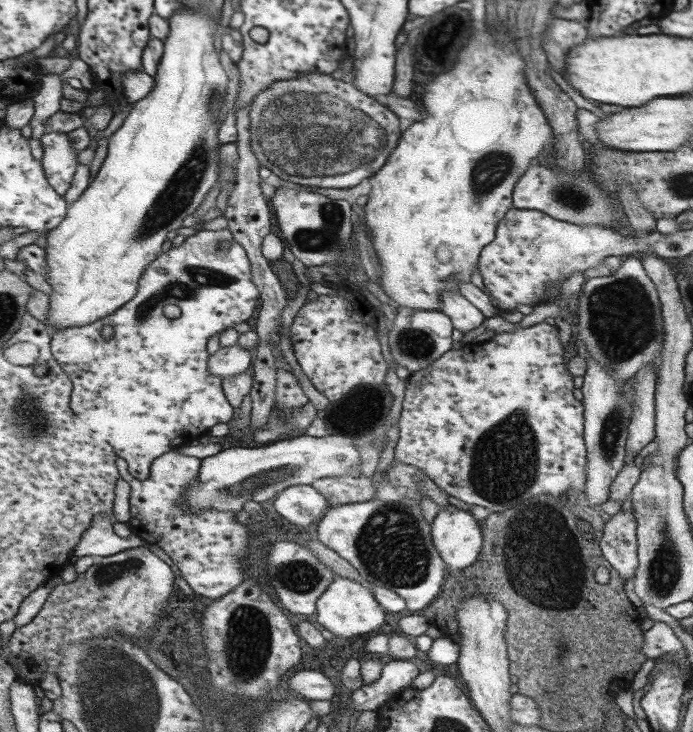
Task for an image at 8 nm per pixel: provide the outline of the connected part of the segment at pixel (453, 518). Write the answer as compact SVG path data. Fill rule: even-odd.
M454 505L438 511L432 520L433 544L450 572L462 571L474 563L482 551L482 528L472 513Z

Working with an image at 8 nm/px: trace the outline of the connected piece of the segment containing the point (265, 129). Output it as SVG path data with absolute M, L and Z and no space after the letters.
M346 73L341 80L326 74L301 74L292 80L276 81L253 98L249 106L250 144L260 166L271 169L286 183L303 187L349 189L370 182L372 174L386 164L392 150L398 146L402 118L381 100L362 94L353 82L346 82L346 76L350 74Z

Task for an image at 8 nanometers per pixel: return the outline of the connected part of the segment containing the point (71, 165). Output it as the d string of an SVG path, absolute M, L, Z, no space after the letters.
M53 132L41 139L44 148L45 169L54 189L66 197L76 180L79 166L78 149L72 146L68 132Z

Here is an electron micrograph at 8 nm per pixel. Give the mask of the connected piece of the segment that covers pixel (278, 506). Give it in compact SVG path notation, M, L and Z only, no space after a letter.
M296 485L284 490L271 502L273 510L296 526L314 524L328 508L326 497L316 487Z

